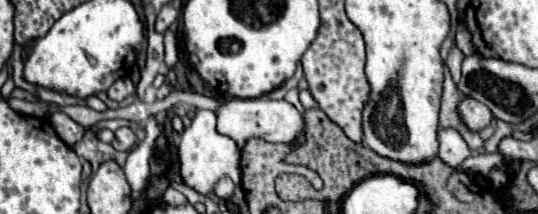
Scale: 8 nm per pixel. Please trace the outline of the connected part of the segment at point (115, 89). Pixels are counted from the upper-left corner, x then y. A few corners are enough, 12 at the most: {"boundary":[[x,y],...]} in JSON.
{"boundary":[[129,77],[115,81],[107,91],[109,99],[123,101],[135,91]]}

